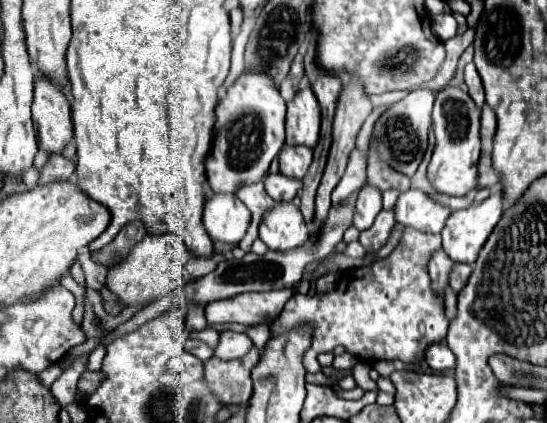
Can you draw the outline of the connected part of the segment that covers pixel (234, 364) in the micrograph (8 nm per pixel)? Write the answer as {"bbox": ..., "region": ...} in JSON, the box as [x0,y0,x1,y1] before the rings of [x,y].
{"bbox":[205,346,259,404],"region":[[[253,346],[245,358],[219,360],[211,358],[205,362],[205,384],[221,400],[221,404],[245,404],[251,398],[251,368],[259,360],[259,352]]]}

